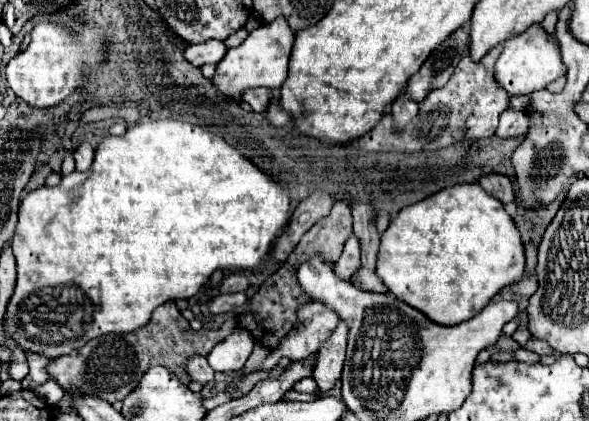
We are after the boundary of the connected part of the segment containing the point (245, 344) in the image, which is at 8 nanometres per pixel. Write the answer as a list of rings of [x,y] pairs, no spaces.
[[[235,327],[235,331],[219,341],[213,351],[207,355],[209,365],[215,371],[237,371],[243,369],[247,357],[251,355],[253,349],[253,335],[249,335],[249,331],[239,331],[239,327]]]

